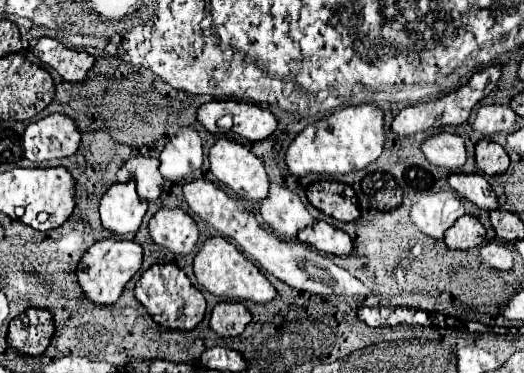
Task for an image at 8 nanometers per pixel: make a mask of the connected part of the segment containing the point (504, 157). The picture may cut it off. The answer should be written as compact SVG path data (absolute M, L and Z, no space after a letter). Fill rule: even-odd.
M482 139L476 143L476 163L484 175L502 175L508 169L508 153L502 145Z

